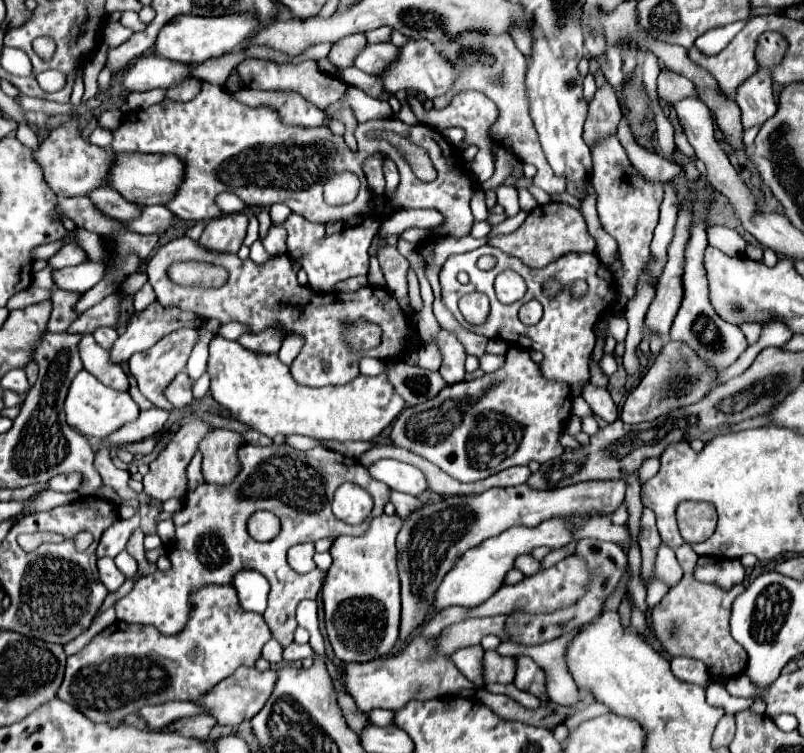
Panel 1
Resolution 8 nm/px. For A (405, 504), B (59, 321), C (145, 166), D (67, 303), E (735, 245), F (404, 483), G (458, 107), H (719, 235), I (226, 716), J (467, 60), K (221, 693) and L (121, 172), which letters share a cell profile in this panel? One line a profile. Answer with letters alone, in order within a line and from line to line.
A
B D
C L
E H
F
G
I K
J

